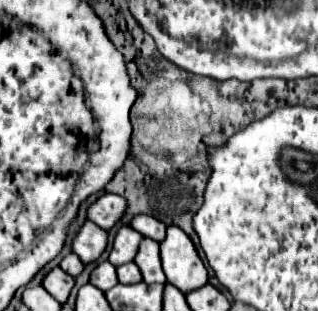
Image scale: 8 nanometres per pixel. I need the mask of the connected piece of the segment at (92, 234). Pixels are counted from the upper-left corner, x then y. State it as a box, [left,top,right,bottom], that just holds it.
[71,221,107,263]

